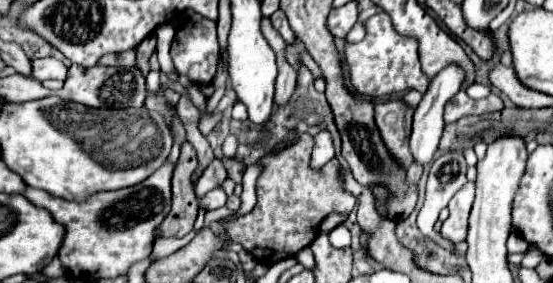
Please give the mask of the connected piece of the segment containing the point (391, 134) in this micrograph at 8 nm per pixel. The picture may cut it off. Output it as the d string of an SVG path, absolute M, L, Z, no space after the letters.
M389 99L375 105L375 125L385 141L389 155L407 171L413 163L409 153L409 133L413 109L403 99Z

